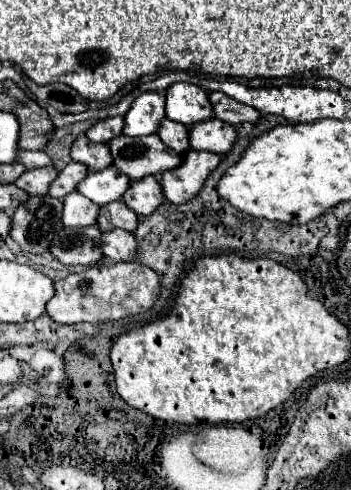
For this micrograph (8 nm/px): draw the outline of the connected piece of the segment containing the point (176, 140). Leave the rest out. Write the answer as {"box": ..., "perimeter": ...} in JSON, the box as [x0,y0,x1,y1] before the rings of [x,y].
{"box":[157,118,191,154],"perimeter":[[[165,118],[161,122],[161,128],[157,134],[169,148],[173,148],[179,154],[185,154],[187,150],[191,150],[191,146],[187,144],[187,126],[183,126],[179,122],[171,122]]]}

